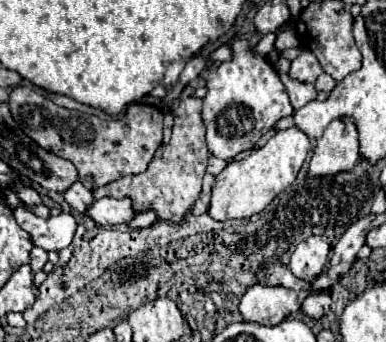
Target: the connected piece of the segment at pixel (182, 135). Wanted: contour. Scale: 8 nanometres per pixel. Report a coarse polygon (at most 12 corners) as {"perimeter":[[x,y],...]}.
{"perimeter":[[181,99],[173,135],[147,171],[93,191],[137,211],[181,221],[191,211],[209,151],[203,99]]}

